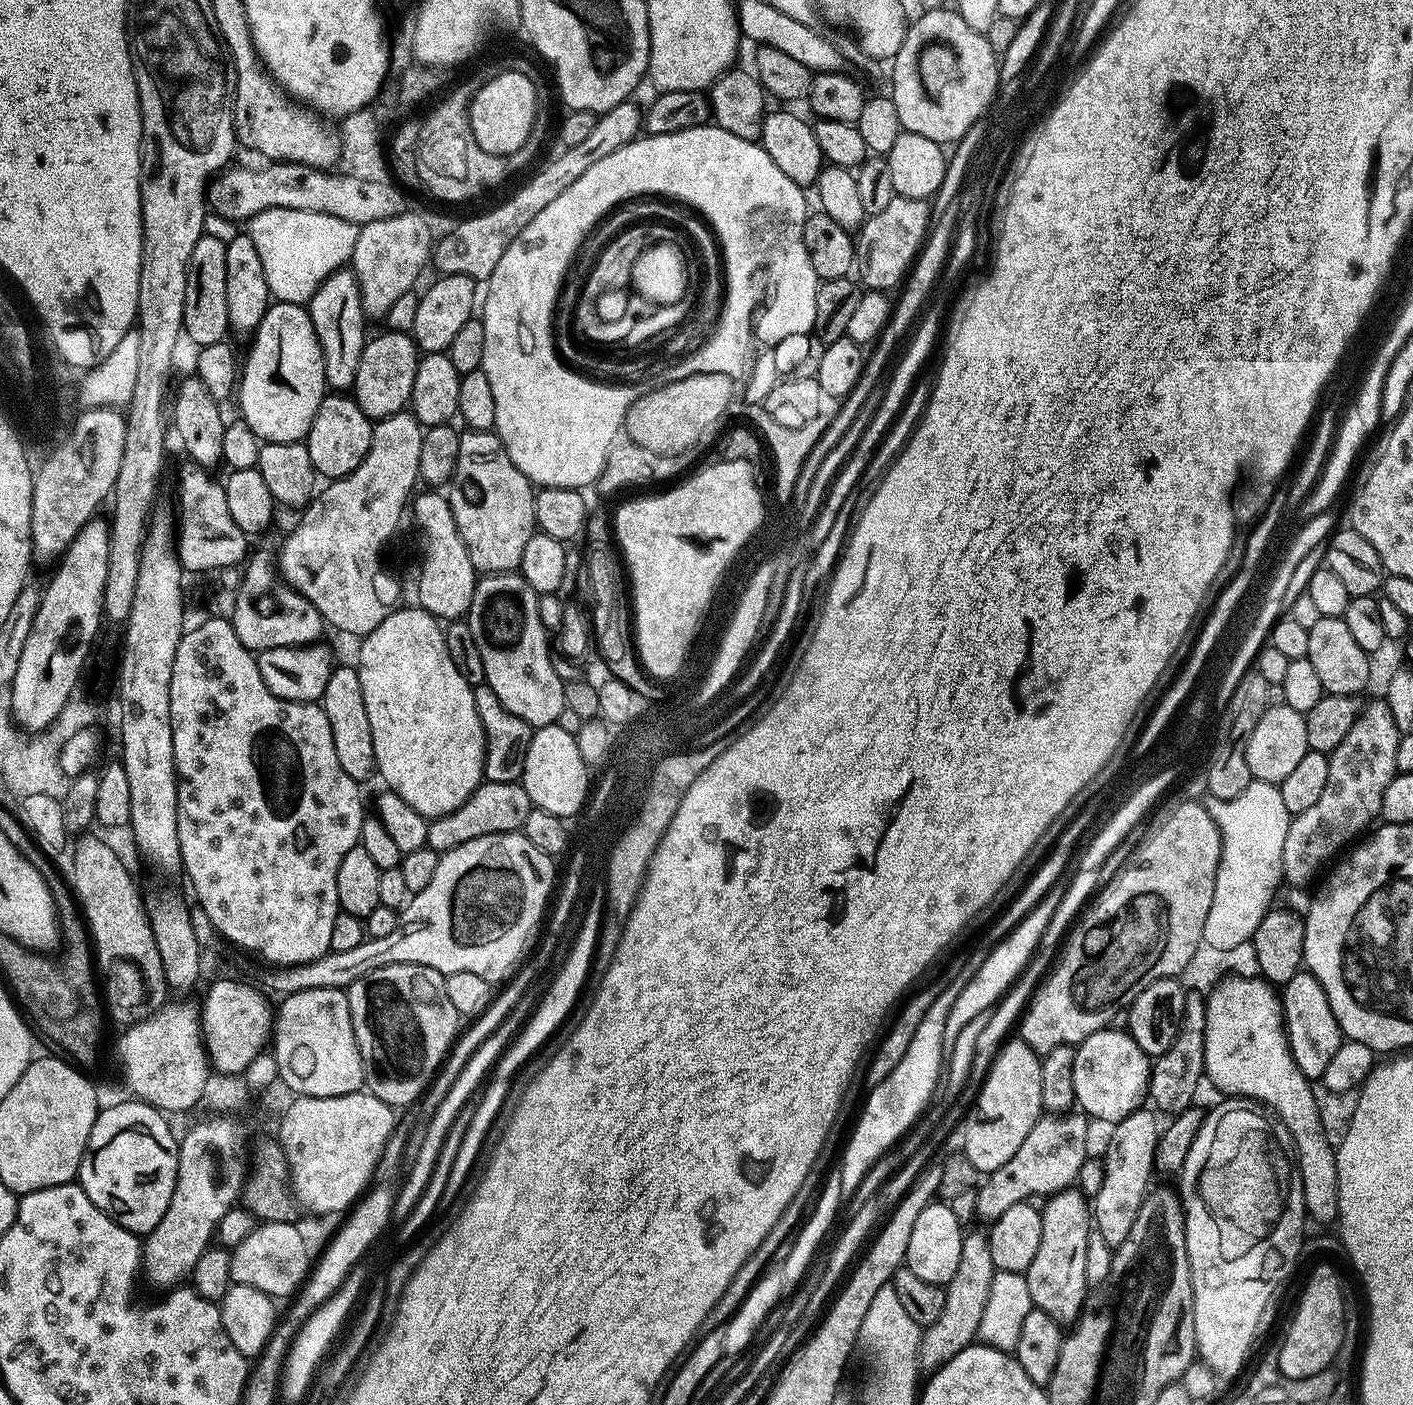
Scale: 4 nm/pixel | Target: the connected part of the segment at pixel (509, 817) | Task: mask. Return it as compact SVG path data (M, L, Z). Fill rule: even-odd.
M481 782L459 810L449 816L441 816L431 825L430 844L437 850L447 850L455 844L489 836L499 832L519 832L526 822L526 814L532 812L530 794L526 794L520 782Z

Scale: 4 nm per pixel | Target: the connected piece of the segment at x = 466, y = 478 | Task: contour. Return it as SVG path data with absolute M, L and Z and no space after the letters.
M495 431L460 432L458 462L446 495L456 529L477 573L519 569L522 550L526 550L526 542L530 542L537 531L534 518L536 492L526 474L522 474L522 470L510 462L510 454L506 454L506 446L502 446Z

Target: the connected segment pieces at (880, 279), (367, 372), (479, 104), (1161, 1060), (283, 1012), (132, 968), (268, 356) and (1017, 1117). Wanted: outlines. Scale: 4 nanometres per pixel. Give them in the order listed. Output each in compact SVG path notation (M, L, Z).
M895 196L879 214L867 217L858 229L855 271L865 289L887 293L908 276L913 261L919 256L932 224L932 206L928 200Z
M381 331L381 336L376 336L367 341L362 350L362 362L358 362L358 374L354 385L354 399L366 414L369 420L375 422L385 420L387 416L393 416L395 412L405 411L409 407L412 391L414 390L414 378L418 363L418 349L416 341L407 332Z
M500 72L487 80L473 94L472 105L468 107L474 142L478 142L486 154L505 158L510 158L529 137L537 115L535 86L525 73L518 72Z
M1187 989L1184 993L1184 1010L1180 1033L1166 1054L1155 1059L1149 1084L1149 1097L1159 1111L1181 1113L1193 1105L1198 1084L1204 1076L1204 1046L1206 1024L1206 996L1204 992Z
M342 988L302 990L298 994L283 997L279 1002L280 1008L278 1004L274 1012L274 1031L270 1041L270 1051L276 1057L278 1066L279 1083L284 1083L296 1096L314 1098L334 1098L361 1091L365 1087L364 1063L354 1034L347 991Z
M92 836L89 840L80 840L71 849L72 852L72 873L66 876L68 887L71 889L71 894L74 897L79 911L82 913L83 919L86 921L87 931L90 933L90 944L94 949L94 964L98 969L99 975L103 977L102 980L102 1000L106 1005L106 1012L113 1016L114 1019L120 1023L120 1026L127 1026L129 1024L137 1024L139 1020L144 1020L147 1016L153 1016L158 1009L163 1008L166 1001L170 996L170 989L166 978L164 977L164 971L162 970L162 958L158 954L158 946L154 942L154 934L152 933L152 927L148 921L148 913L144 910L144 897L141 889L136 889L136 884L132 881L132 876L128 873L126 865L120 861L120 856L107 844L104 840L99 840L98 837Z
M273 303L251 337L252 349L238 376L239 415L261 441L301 442L307 437L326 395L324 359L307 307Z
M1013 1038L1006 1044L997 1051L984 1083L978 1088L980 1109L977 1112L969 1111L962 1124L962 1154L980 1174L998 1170L998 1166L1006 1166L1042 1115L1041 1057L1025 1040Z

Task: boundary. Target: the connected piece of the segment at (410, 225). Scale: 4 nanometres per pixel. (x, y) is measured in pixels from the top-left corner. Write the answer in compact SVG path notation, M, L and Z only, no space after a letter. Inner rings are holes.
M411 210L400 212L394 217L372 221L357 231L350 268L355 272L356 281L360 287L365 317L383 318L399 296L413 291L417 287L416 279L419 278L420 271L424 267L429 267L433 247L434 235L432 236L431 226L418 213L411 212Z

